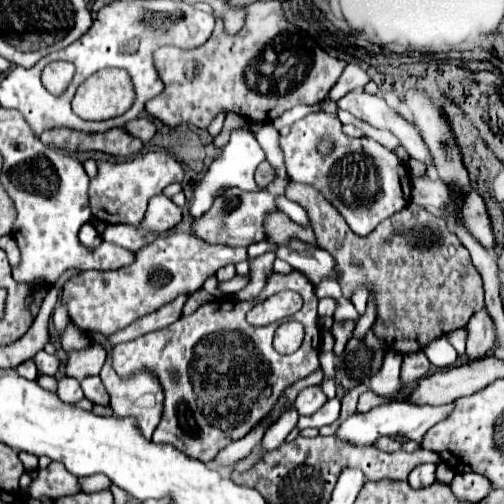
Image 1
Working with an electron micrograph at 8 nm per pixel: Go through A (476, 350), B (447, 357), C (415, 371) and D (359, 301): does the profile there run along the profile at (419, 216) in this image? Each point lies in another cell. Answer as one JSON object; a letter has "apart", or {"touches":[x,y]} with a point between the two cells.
{"A":{"touches":[473,315]},"B":{"touches":[433,339]},"C":{"touches":[413,351]},"D":{"touches":[356,287]}}

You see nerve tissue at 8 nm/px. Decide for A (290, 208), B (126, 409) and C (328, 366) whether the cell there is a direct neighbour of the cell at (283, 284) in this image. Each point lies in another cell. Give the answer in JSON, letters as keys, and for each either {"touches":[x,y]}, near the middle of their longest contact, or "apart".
{"A":"apart","B":{"touches":[161,390]},"C":{"touches":[318,359]}}

